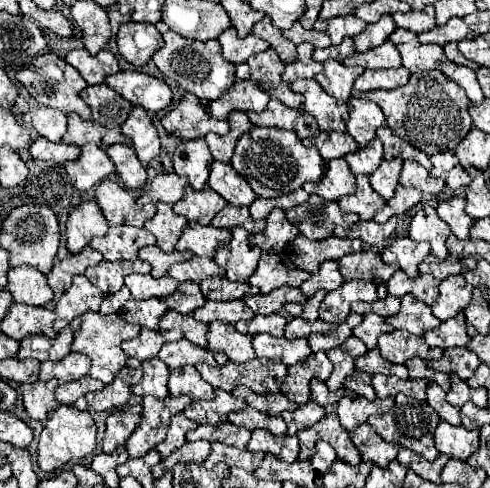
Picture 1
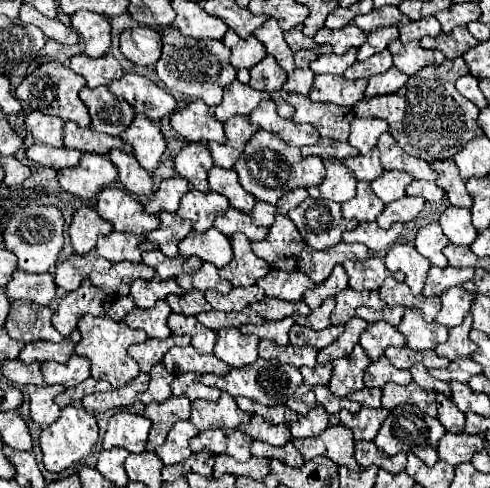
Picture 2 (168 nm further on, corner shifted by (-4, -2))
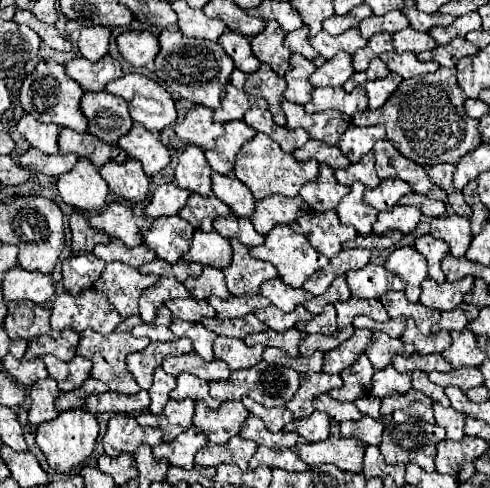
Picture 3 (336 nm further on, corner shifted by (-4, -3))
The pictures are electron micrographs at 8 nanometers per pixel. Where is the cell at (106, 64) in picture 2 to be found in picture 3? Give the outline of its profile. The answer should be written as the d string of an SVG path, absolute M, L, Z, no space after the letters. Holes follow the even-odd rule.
M109 54L99 62L89 62L85 58L73 58L65 64L65 72L69 78L73 78L85 92L99 92L109 82L123 76L121 64L111 58Z

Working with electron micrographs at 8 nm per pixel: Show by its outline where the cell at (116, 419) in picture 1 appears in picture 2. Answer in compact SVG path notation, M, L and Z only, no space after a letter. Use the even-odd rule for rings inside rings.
M127 411L115 413L109 419L109 427L103 437L103 449L121 447L131 453L141 453L145 451L149 427L151 427L151 421L145 419L143 415L135 415Z

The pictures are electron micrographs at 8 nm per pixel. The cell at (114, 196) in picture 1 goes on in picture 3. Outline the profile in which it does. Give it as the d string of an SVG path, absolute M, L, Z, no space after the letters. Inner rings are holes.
M119 202L107 204L103 210L99 210L95 216L89 218L89 224L101 232L107 232L109 238L119 238L129 248L141 244L141 228L143 228L145 216L135 214L131 208Z

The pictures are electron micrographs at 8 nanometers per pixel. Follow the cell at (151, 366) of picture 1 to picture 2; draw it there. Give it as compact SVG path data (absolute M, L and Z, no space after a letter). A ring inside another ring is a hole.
M157 363L157 365L149 371L149 375L151 375L149 389L143 391L143 393L139 395L139 399L141 399L145 405L147 405L147 403L153 403L153 401L155 401L155 403L167 401L167 399L171 397L169 385L171 385L171 381L175 379L175 375L169 373L163 363Z

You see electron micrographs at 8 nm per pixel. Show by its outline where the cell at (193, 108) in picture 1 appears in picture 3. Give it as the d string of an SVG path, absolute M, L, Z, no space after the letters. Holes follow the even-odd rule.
M193 106L185 120L175 126L175 134L189 142L195 144L203 150L209 150L215 146L215 138L223 134L223 126L213 120L213 110L207 106Z

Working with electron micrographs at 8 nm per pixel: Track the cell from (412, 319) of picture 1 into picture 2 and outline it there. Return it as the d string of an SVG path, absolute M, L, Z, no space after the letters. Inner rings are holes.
M407 309L401 325L397 327L401 335L407 341L407 347L415 351L423 349L433 349L435 345L443 343L447 339L447 327L435 323L435 321L425 321L423 313L419 309Z

